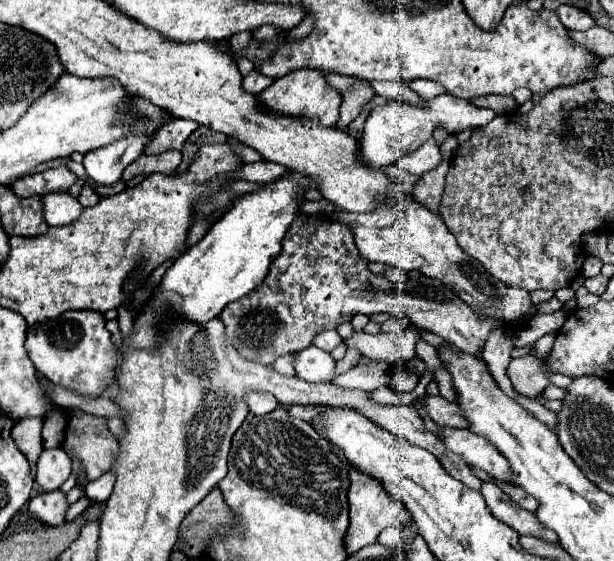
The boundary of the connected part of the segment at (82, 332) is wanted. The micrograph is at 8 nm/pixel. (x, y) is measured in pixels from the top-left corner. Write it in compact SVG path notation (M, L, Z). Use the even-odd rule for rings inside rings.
M68 310L54 320L34 326L34 330L26 334L26 352L44 378L78 390L84 396L98 396L108 388L120 366L110 332L106 330L106 320L94 310Z

